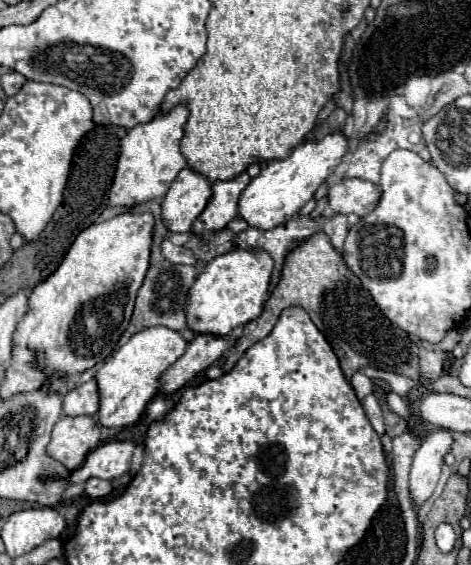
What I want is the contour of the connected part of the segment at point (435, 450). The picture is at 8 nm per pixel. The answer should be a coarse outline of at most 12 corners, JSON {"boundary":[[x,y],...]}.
{"boundary":[[428,435],[414,455],[410,499],[418,509],[440,479],[452,437]]}

